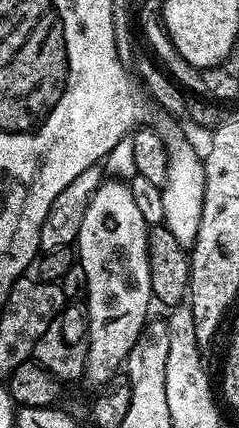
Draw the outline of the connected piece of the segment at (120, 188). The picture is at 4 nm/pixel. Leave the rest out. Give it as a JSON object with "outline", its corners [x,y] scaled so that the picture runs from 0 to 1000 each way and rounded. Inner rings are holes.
{"outline":[[[523,423],[423,425],[381,460],[377,484],[347,509],[314,565],[314,596],[339,636],[356,643],[356,689],[372,738],[372,804],[351,883],[402,900],[435,900],[519,860],[523,839],[548,825],[582,778],[607,766],[623,736],[623,708],[644,706],[623,636],[623,535],[598,498],[565,481],[565,460]]]}

